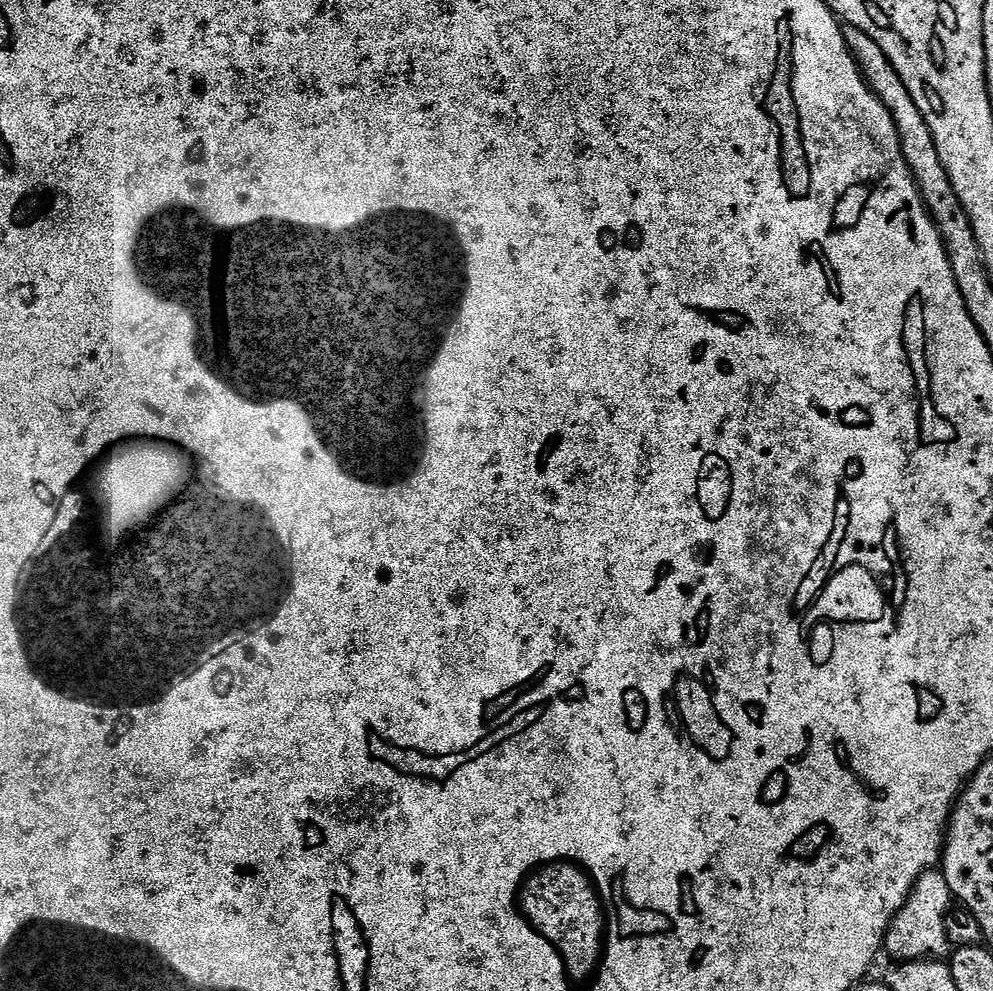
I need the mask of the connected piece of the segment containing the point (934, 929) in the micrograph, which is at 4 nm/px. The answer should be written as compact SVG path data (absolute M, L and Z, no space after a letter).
M943 871L924 872L922 878L918 878L914 890L908 895L900 913L892 919L892 925L884 936L883 951L889 952L896 962L947 957L950 952L948 914L953 907L954 897Z

